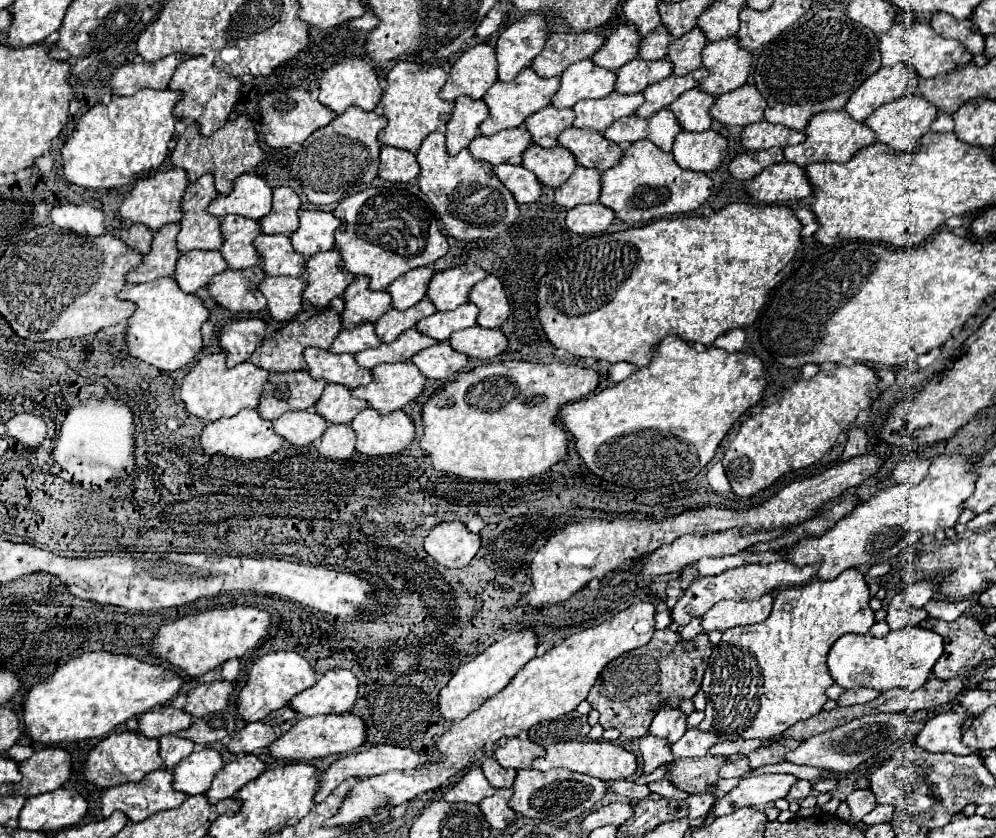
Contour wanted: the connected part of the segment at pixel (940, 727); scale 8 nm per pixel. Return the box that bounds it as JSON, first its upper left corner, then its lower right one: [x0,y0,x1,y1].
[916,711,980,755]

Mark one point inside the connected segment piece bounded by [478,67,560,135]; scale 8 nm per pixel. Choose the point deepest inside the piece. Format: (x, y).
(510, 103)

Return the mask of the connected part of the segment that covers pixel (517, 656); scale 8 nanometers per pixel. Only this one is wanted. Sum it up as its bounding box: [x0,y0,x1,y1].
[438,629,538,723]

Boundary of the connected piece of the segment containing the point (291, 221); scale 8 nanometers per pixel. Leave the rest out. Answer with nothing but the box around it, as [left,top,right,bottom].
[260,187,300,235]

